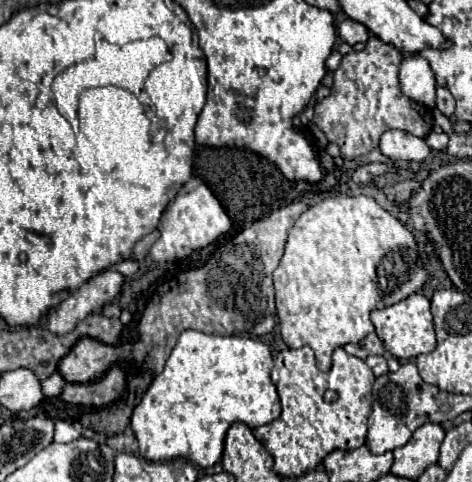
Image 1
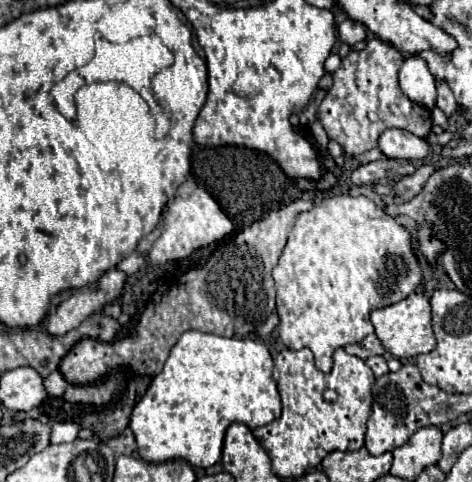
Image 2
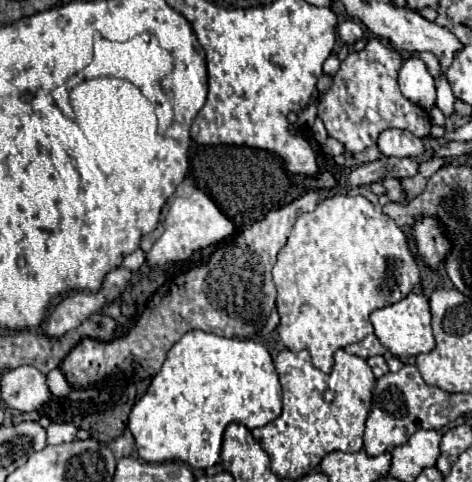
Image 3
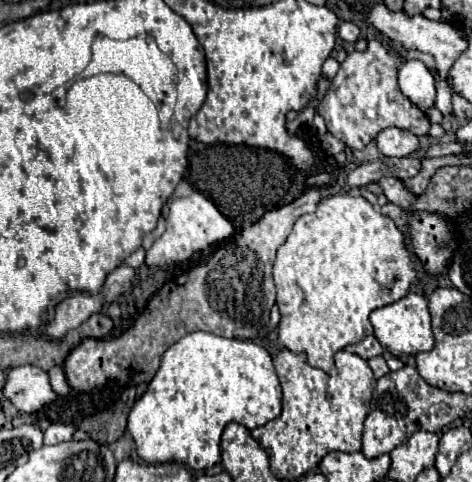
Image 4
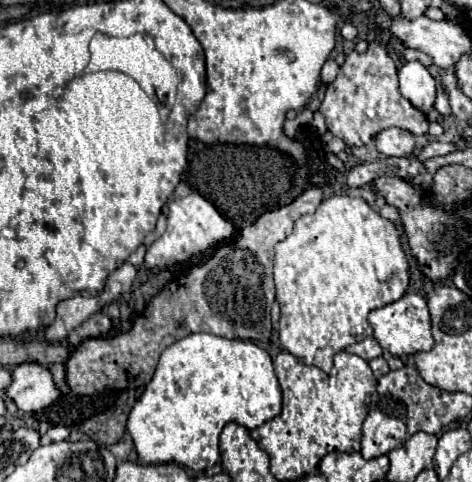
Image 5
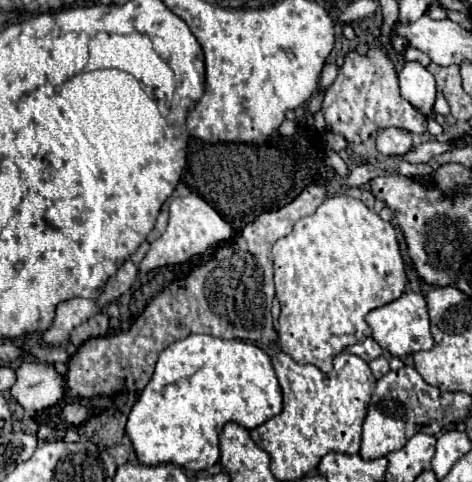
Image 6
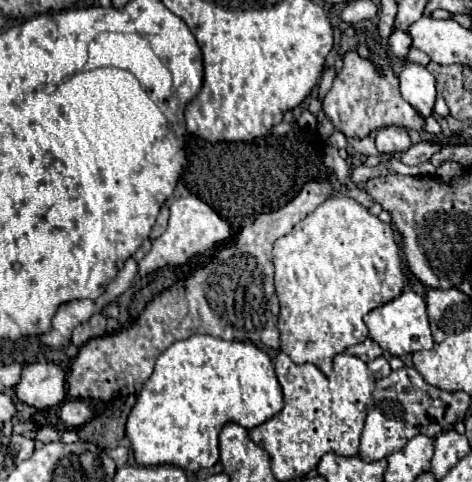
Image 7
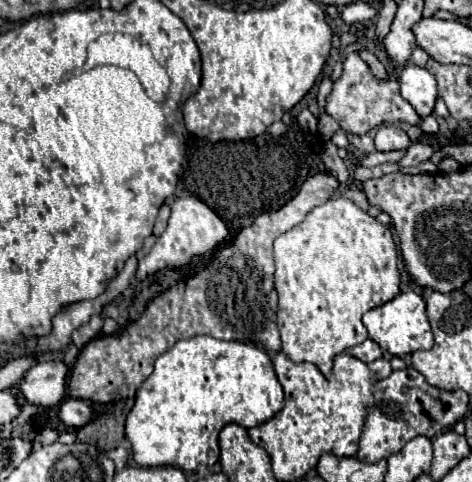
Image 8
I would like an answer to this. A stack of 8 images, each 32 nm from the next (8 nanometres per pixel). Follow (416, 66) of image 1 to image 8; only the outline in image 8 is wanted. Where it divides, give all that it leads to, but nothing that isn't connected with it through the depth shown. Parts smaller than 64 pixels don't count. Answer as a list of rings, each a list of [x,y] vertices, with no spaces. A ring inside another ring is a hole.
[[[406,64],[400,74],[402,98],[412,104],[418,116],[430,116],[436,102],[436,78],[420,66]]]

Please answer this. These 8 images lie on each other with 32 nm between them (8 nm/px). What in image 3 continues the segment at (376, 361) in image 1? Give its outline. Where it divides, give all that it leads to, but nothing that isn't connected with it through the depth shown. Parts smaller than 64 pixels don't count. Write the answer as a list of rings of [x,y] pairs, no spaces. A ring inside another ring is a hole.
[[[372,356],[372,358],[368,358],[366,362],[368,362],[368,366],[372,368],[372,372],[374,372],[376,378],[388,374],[388,364],[386,364],[386,360],[384,360],[382,356]]]

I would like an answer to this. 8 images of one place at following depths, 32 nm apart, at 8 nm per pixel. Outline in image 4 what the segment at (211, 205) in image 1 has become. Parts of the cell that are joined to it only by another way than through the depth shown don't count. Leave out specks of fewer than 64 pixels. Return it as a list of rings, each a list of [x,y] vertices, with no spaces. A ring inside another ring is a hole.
[[[183,180],[168,201],[166,232],[146,252],[146,266],[166,266],[174,262],[184,262],[194,252],[206,250],[208,246],[226,240],[228,236],[232,236],[232,232],[234,226],[218,212],[218,208],[206,196],[202,196],[192,184]]]

